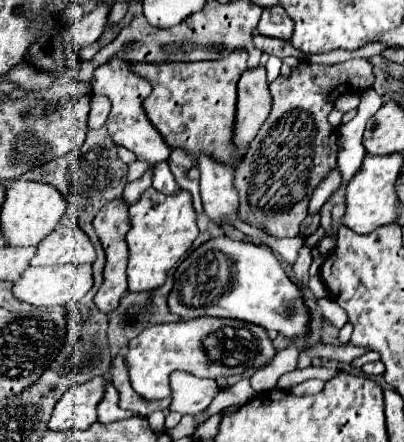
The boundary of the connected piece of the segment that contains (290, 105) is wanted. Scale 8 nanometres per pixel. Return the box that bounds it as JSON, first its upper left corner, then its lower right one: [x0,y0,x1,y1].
[235,59,375,237]

